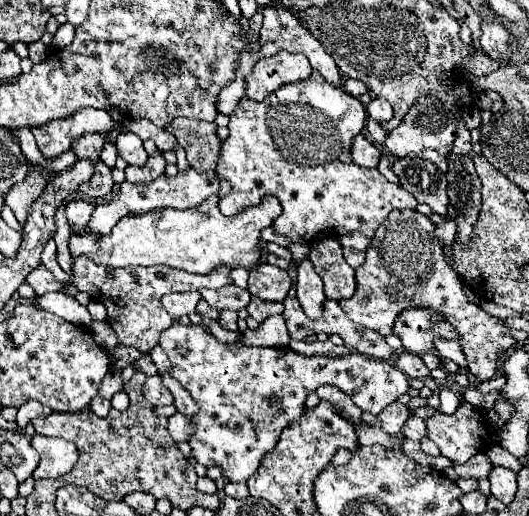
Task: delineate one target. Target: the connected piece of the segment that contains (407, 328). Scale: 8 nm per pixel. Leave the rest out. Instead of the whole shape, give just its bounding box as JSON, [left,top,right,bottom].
[393,309,447,355]

